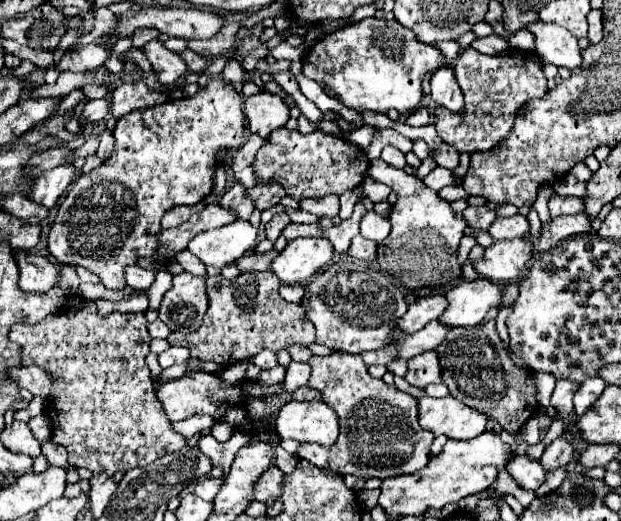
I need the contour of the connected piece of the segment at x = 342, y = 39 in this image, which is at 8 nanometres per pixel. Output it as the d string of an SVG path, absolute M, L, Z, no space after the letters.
M366 18L358 24L334 30L332 34L326 34L322 40L318 40L318 44L314 44L304 56L302 74L316 80L328 96L336 98L340 104L344 104L350 110L386 114L390 108L394 108L400 114L404 114L420 106L422 78L424 74L432 74L438 66L442 66L442 60L444 60L442 54L434 46L414 40L414 34L408 28L400 28L396 20L388 22L378 18Z

